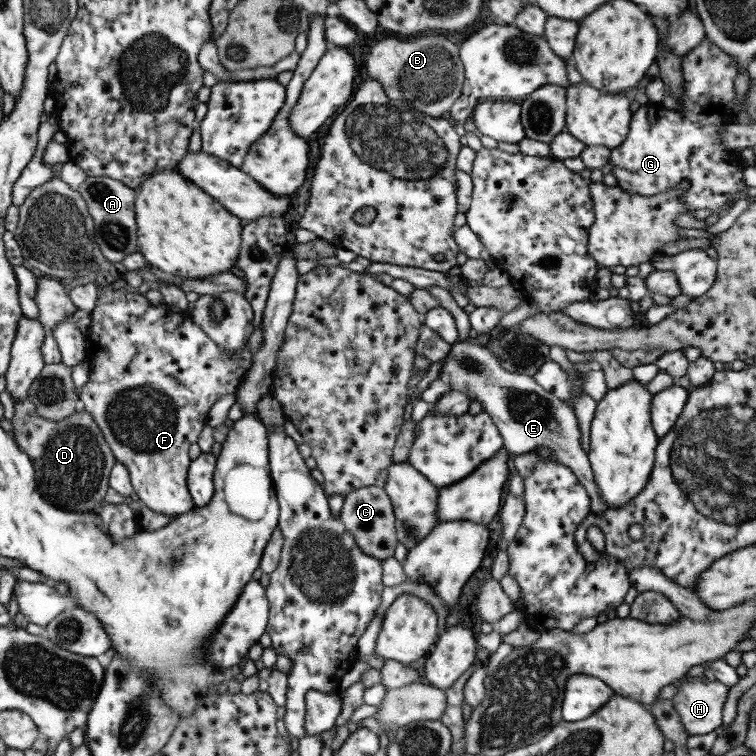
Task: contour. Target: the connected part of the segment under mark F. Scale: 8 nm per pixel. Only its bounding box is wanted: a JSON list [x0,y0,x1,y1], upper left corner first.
[77,285,251,518]

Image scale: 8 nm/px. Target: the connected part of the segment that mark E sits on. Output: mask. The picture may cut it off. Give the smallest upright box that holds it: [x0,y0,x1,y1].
[419,340,607,514]

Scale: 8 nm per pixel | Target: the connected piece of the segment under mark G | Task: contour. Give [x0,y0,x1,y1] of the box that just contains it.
[609,38,748,217]

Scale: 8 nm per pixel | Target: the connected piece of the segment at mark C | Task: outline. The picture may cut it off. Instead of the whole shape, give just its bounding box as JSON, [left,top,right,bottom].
[338,487,397,560]

